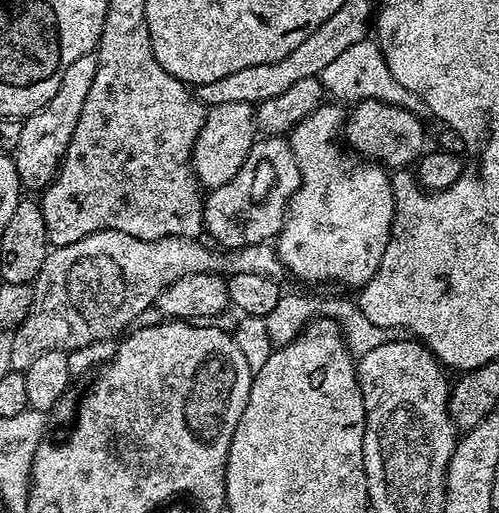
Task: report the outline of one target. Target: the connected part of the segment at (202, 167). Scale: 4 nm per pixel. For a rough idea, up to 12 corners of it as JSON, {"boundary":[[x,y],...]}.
{"boundary":[[219,103],[195,139],[193,173],[206,190],[243,167],[254,106]]}

